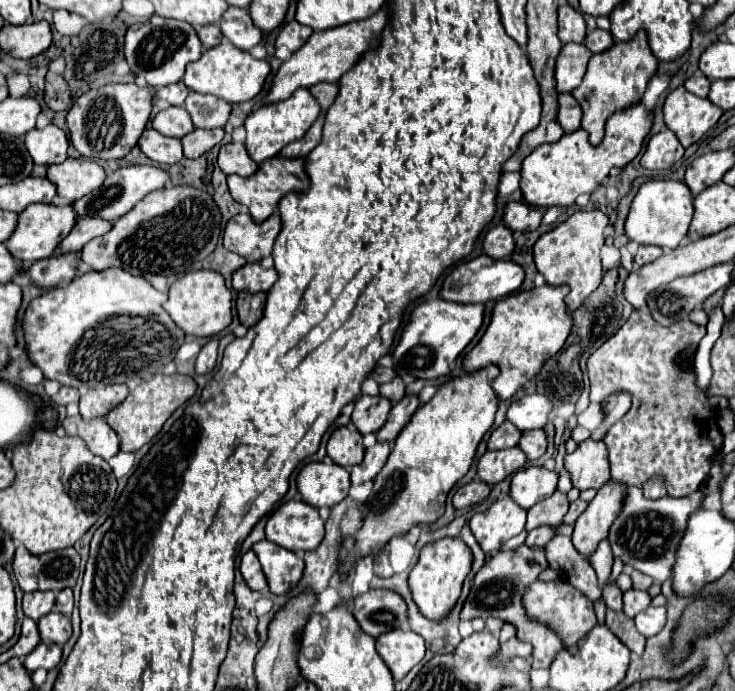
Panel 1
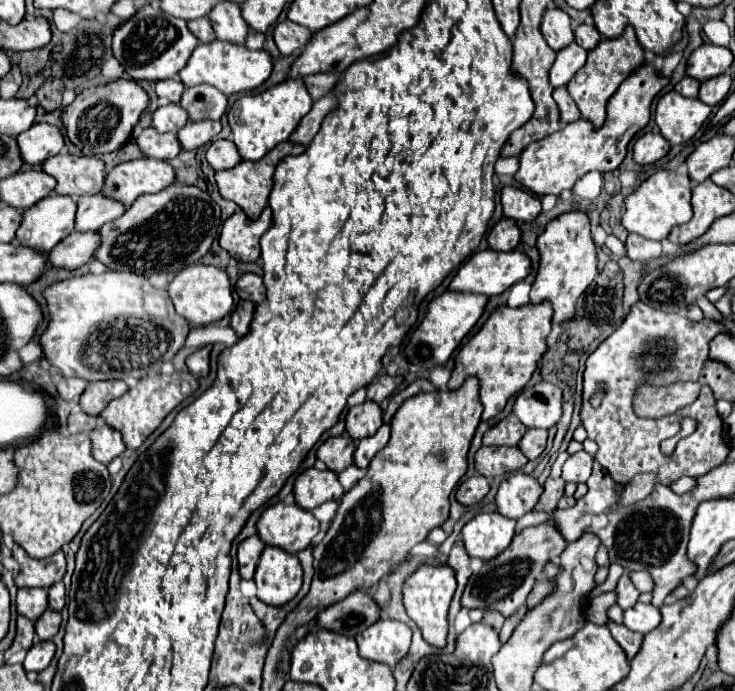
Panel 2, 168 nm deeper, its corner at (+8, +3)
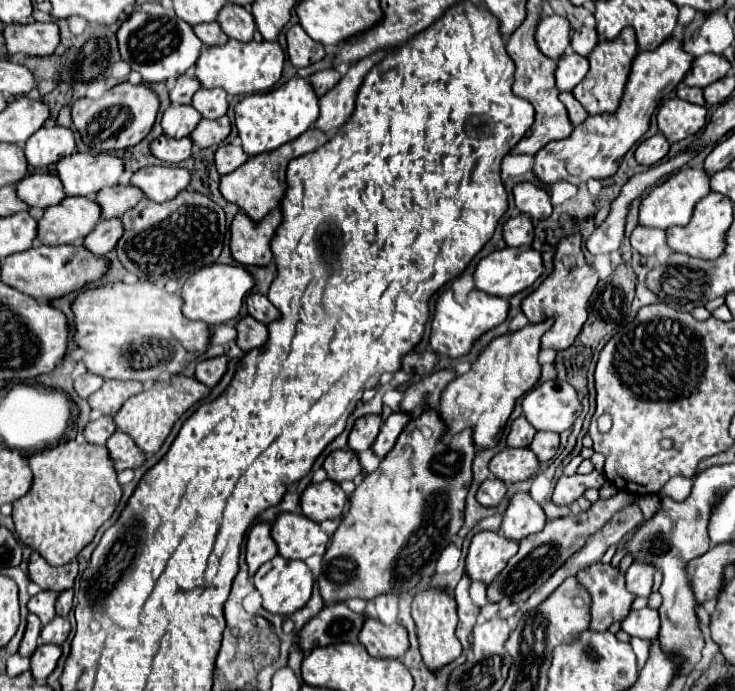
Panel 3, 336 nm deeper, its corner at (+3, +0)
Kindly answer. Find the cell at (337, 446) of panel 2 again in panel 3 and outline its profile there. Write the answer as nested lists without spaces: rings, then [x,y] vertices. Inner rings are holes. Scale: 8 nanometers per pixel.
[[[349,447],[333,451],[331,455],[327,455],[323,469],[327,471],[327,477],[335,483],[347,481],[347,479],[355,479],[361,473],[361,465],[357,459],[357,453],[351,451]]]

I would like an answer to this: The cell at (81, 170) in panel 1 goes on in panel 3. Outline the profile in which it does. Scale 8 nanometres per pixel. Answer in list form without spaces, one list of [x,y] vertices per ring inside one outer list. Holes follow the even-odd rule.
[[[73,153],[57,163],[65,195],[91,197],[105,187],[119,183],[123,159],[111,153]]]

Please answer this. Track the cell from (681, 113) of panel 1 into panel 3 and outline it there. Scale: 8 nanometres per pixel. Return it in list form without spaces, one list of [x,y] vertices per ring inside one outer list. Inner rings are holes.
[[[679,97],[667,99],[657,113],[657,123],[661,133],[669,143],[697,135],[707,123],[707,109],[695,103],[683,101]]]

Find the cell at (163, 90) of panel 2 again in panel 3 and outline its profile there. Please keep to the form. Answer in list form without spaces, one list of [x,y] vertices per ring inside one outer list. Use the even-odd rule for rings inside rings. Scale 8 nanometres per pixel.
[[[181,75],[175,83],[175,87],[171,89],[171,105],[183,105],[183,103],[191,103],[191,97],[195,95],[195,91],[201,87],[201,83],[197,81],[197,77],[193,75]]]

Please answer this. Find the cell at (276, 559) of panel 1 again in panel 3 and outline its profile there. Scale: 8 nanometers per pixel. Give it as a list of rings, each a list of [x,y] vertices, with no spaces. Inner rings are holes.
[[[281,555],[263,563],[257,569],[257,573],[253,575],[253,583],[263,597],[263,607],[269,613],[277,613],[277,615],[291,615],[291,613],[299,611],[301,607],[305,607],[305,603],[309,601],[311,591],[313,591],[311,569],[303,561],[285,561]]]

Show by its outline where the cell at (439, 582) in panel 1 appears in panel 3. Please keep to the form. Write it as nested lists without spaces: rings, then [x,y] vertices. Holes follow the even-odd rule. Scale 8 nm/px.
[[[427,589],[413,599],[413,621],[419,637],[419,651],[423,655],[423,663],[431,673],[437,673],[447,663],[455,661],[461,655],[461,643],[455,637],[457,627],[457,605],[455,597],[443,589]]]

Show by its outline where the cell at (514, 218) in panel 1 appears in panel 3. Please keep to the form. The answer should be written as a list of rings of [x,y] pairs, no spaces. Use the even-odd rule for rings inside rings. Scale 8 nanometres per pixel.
[[[517,183],[513,187],[513,197],[515,205],[521,213],[529,213],[535,221],[547,219],[551,215],[551,201],[549,201],[549,191],[535,185],[535,183]]]

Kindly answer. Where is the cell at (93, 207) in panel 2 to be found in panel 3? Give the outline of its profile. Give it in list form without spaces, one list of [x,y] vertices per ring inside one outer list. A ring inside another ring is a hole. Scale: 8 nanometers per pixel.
[[[115,185],[109,189],[101,189],[97,193],[97,203],[101,205],[103,217],[121,217],[143,197],[145,195],[135,185]]]

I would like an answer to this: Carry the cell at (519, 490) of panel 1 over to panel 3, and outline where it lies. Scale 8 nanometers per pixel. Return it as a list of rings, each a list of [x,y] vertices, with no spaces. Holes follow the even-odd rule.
[[[517,493],[511,497],[507,511],[503,513],[501,533],[513,541],[521,541],[539,533],[547,523],[543,509],[531,499],[529,493]]]

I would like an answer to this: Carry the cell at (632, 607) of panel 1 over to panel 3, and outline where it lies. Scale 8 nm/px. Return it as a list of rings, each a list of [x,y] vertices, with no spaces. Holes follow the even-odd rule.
[[[635,561],[627,569],[627,589],[631,593],[635,593],[637,597],[649,597],[651,595],[651,587],[653,587],[653,575],[655,575],[655,571],[657,569],[653,569],[653,565]]]

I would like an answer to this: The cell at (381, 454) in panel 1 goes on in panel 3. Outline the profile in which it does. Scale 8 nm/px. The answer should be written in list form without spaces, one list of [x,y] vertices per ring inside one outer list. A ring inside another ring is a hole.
[[[399,411],[391,413],[383,421],[383,427],[381,427],[381,431],[373,443],[373,451],[377,457],[385,457],[393,449],[399,433],[405,429],[407,421],[411,421],[411,413],[399,413]]]

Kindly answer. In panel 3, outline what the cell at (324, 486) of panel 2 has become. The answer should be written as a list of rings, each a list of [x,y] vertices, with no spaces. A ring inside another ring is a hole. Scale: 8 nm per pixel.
[[[329,479],[317,485],[309,485],[301,495],[303,515],[317,523],[325,519],[339,519],[345,511],[345,503],[347,495],[343,493],[343,489]]]

